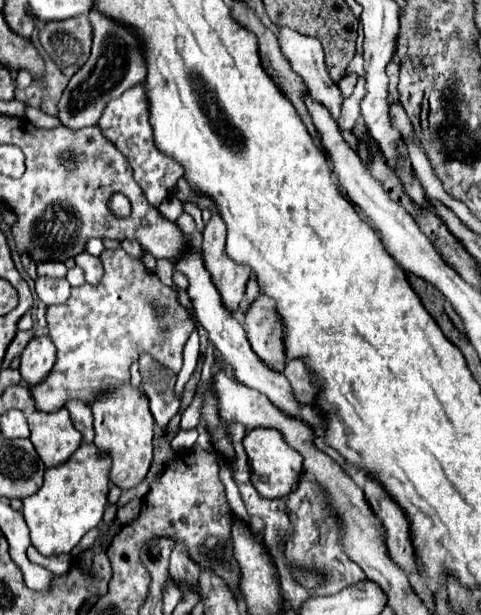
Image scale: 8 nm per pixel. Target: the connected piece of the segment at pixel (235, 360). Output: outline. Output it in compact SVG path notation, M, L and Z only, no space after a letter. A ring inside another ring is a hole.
M189 244L189 248L185 248L185 252L173 262L173 268L181 274L187 276L189 280L189 298L193 304L193 310L197 314L199 324L205 328L205 332L209 334L209 340L215 344L215 348L221 352L223 362L233 368L237 380L253 390L259 390L261 394L265 394L273 404L277 404L277 408L281 408L283 412L287 412L289 416L301 418L311 426L321 426L323 418L319 416L319 412L313 406L305 406L301 408L299 402L293 398L291 394L291 386L287 382L287 378L281 372L273 372L273 368L269 368L263 360L257 360L257 354L253 352L253 348L249 348L249 340L247 340L247 332L243 328L243 324L237 320L237 316L229 314L223 304L221 304L221 296L215 288L215 284L211 282L209 272L203 266L203 258L201 258L201 250L193 244Z

